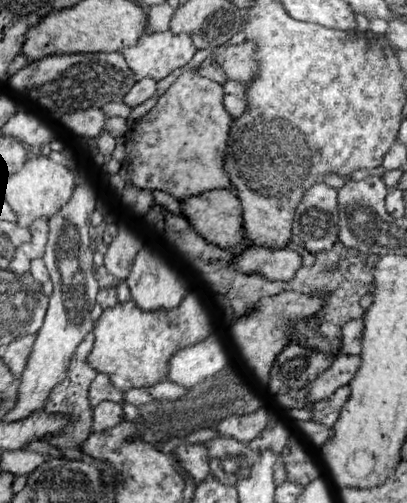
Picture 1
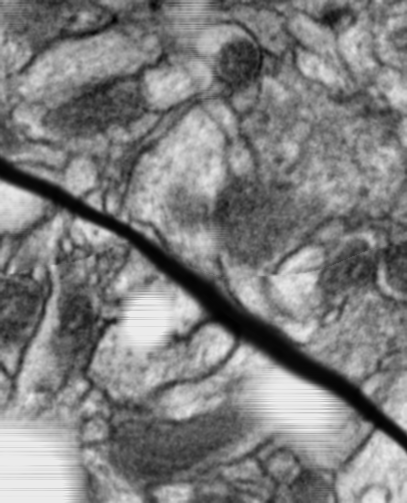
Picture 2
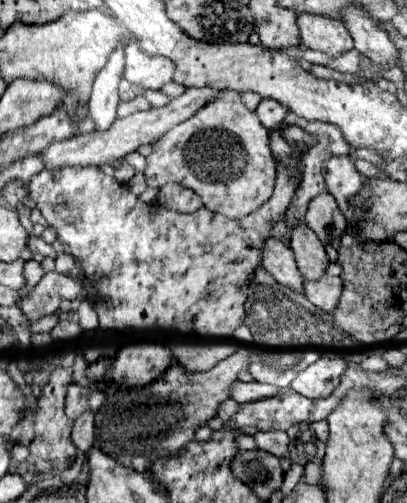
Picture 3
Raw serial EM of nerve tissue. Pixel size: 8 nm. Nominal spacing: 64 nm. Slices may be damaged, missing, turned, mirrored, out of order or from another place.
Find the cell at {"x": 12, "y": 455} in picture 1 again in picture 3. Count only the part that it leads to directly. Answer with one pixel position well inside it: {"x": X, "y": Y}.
{"x": 11, "y": 487}

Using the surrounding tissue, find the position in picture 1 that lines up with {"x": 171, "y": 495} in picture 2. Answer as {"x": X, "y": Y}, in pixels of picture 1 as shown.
{"x": 190, "y": 456}

